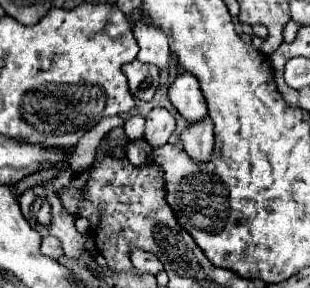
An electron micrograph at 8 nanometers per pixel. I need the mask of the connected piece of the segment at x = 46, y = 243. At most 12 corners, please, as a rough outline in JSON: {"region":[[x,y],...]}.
{"region":[[55,236],[43,238],[41,252],[49,258],[59,258],[61,242]]}

